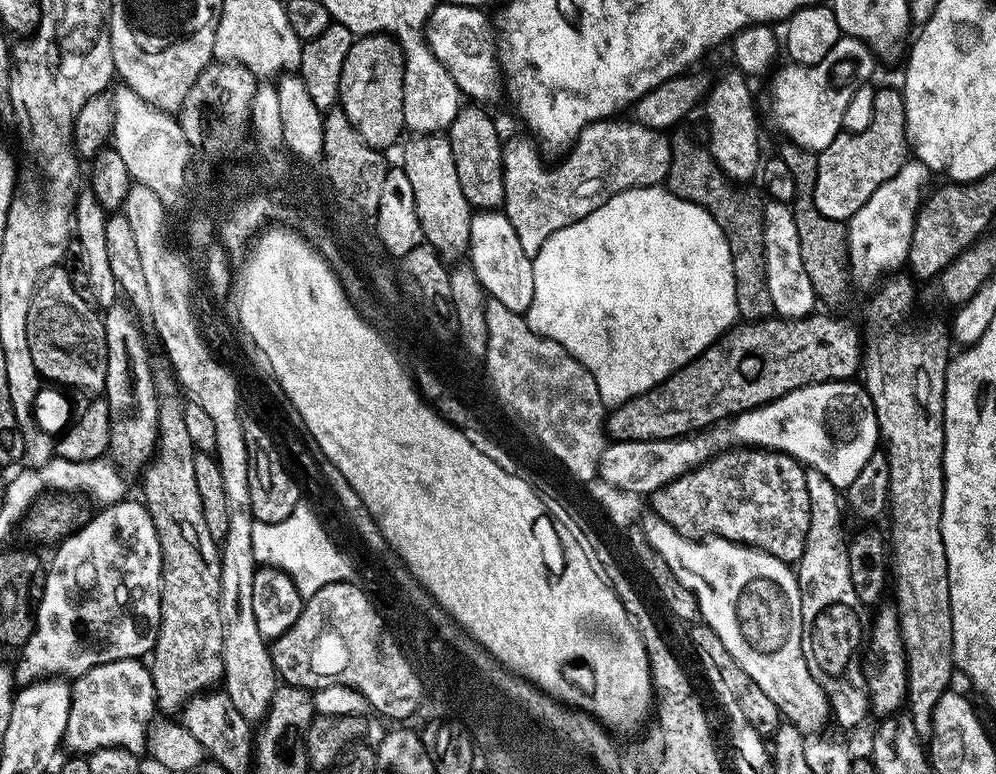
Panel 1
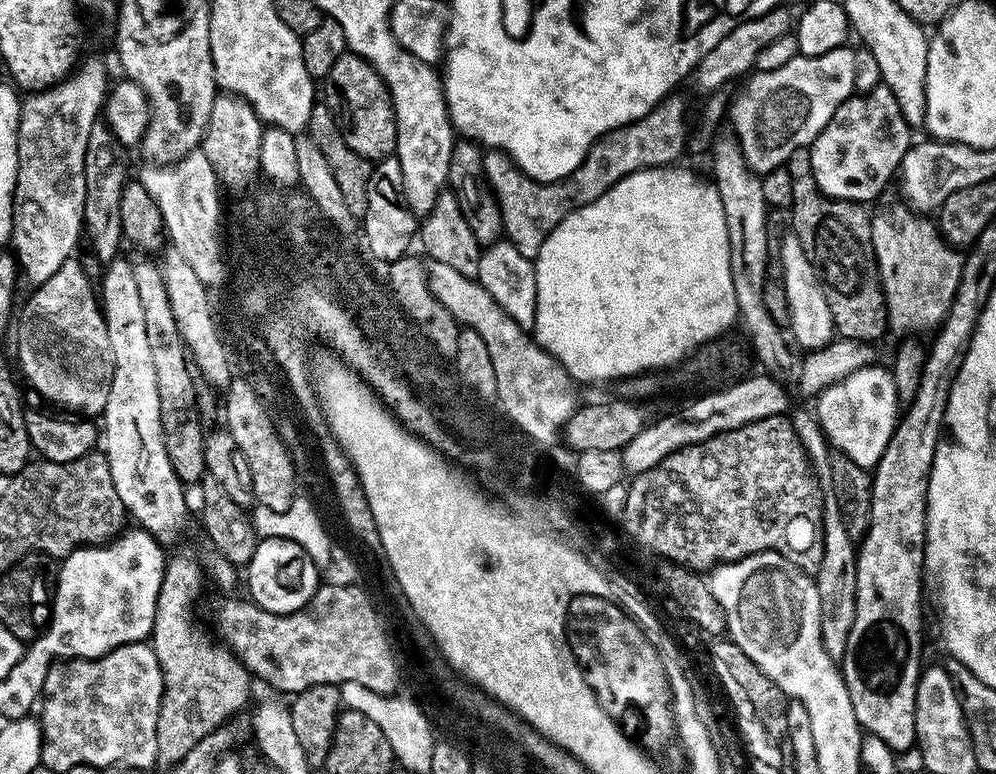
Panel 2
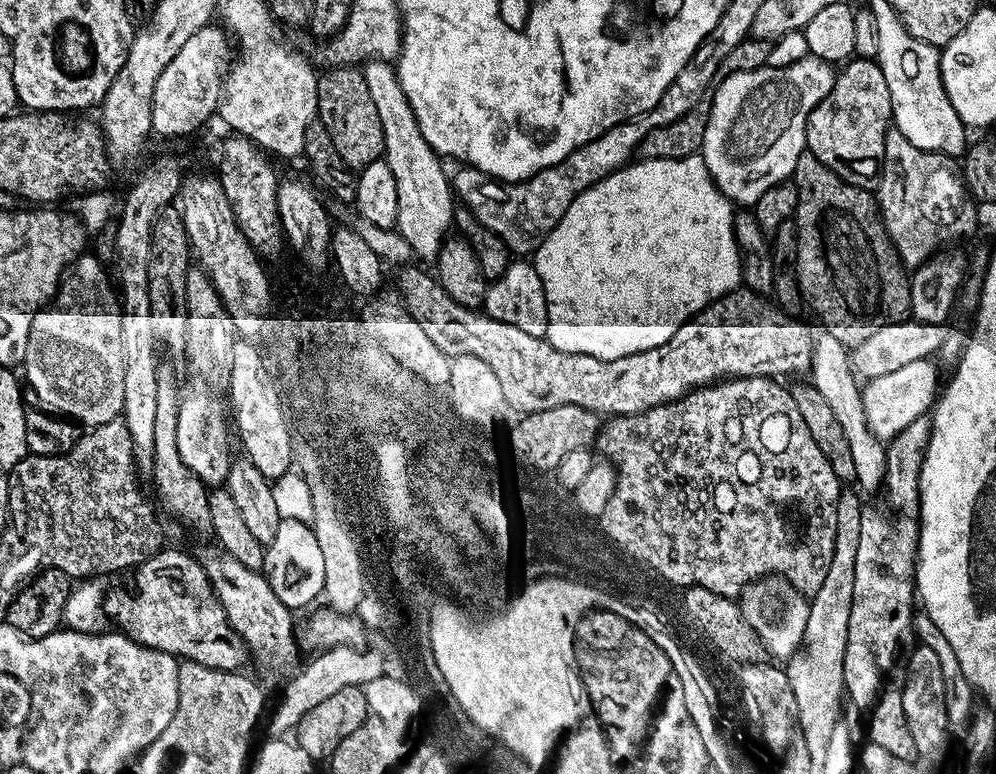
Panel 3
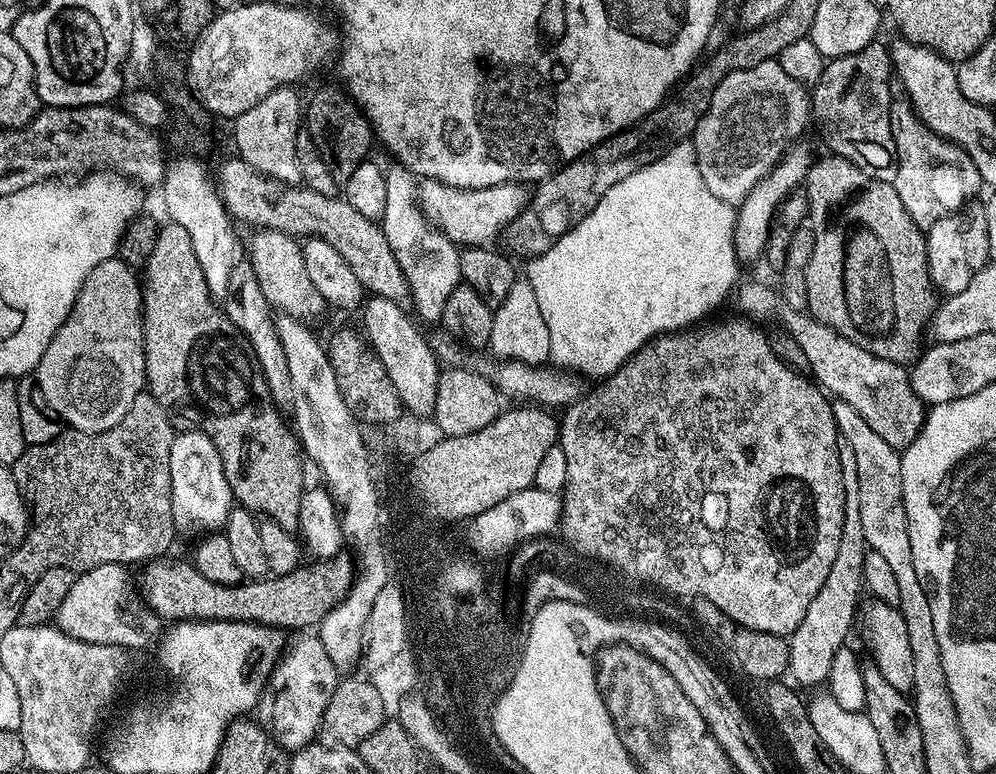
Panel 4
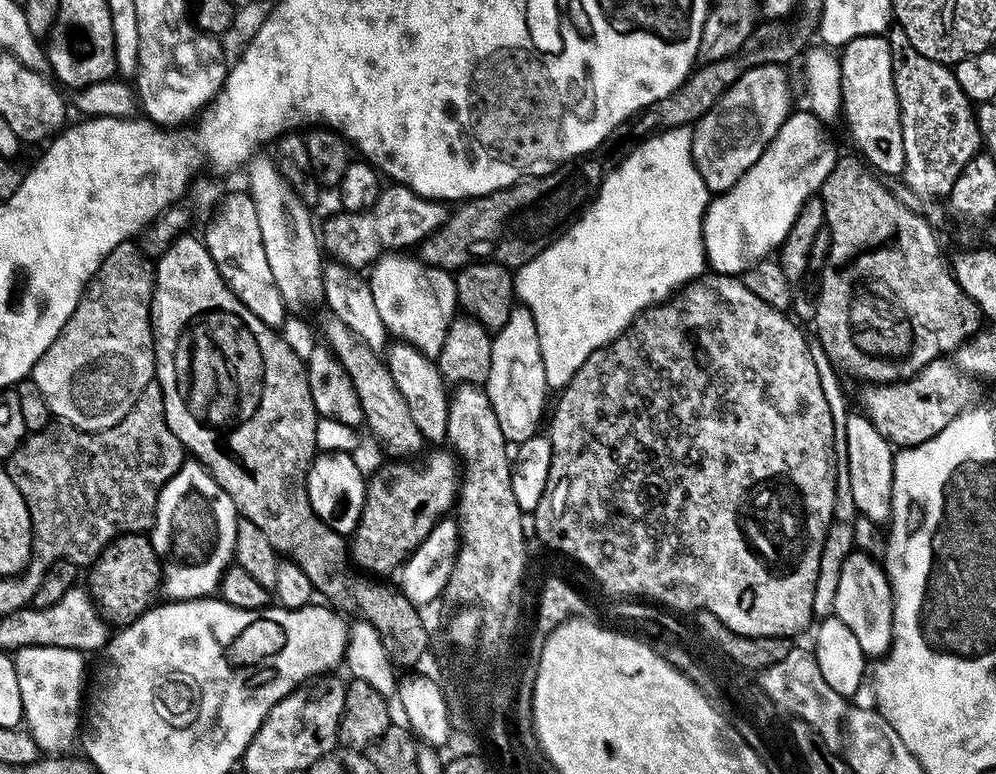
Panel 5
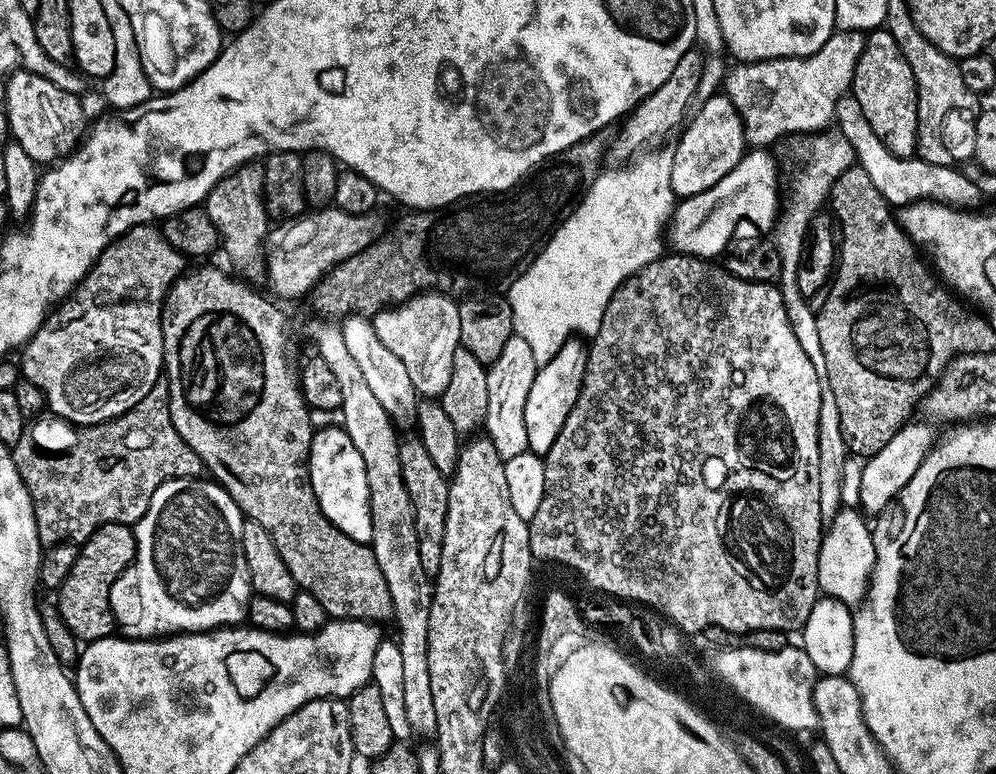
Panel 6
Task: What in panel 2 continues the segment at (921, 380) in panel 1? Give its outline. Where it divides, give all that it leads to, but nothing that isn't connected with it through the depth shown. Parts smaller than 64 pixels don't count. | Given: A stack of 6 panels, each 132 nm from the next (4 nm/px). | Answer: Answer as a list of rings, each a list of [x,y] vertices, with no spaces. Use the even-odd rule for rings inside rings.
[[[888,204],[885,208],[880,208],[874,212],[872,216],[872,245],[874,246],[874,254],[876,255],[876,269],[880,275],[880,285],[884,291],[884,301],[886,302],[886,310],[888,311],[888,328],[891,331],[901,332],[904,338],[908,338],[911,332],[928,332],[939,328],[940,323],[946,318],[946,314],[950,310],[950,302],[954,302],[954,294],[958,290],[958,278],[962,278],[962,266],[964,265],[964,252],[961,249],[951,245],[943,236],[940,235],[940,229],[935,223],[932,224],[927,215],[917,214],[911,207],[900,204]]]

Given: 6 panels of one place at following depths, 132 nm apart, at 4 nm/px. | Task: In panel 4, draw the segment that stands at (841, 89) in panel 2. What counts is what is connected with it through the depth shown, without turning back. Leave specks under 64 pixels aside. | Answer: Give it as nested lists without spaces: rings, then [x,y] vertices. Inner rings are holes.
[[[764,60],[758,66],[731,72],[714,92],[710,110],[692,137],[702,180],[713,196],[738,206],[757,182],[779,164],[790,142],[799,141],[796,139],[807,124],[809,127],[809,93],[776,60]]]

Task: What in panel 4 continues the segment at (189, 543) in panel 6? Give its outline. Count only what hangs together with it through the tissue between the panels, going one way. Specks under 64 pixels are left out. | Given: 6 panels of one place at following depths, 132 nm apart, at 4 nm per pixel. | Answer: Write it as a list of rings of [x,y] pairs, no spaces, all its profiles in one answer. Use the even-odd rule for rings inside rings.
[[[180,430],[170,446],[170,478],[172,479],[172,518],[181,529],[193,528],[199,534],[212,534],[223,529],[228,511],[234,506],[232,491],[222,470],[222,458],[199,430]]]

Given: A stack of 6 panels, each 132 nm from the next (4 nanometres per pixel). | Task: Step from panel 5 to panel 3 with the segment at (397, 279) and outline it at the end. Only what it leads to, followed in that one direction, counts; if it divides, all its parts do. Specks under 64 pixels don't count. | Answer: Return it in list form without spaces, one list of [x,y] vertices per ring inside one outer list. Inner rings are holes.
[[[372,58],[363,65],[362,71],[366,78],[366,86],[370,86],[370,98],[374,98],[378,118],[382,118],[386,159],[398,186],[398,214],[395,230],[410,244],[413,257],[421,256],[428,262],[435,261],[454,224],[454,193],[449,173],[447,171],[444,173],[444,168],[440,165],[443,164],[441,157],[436,155],[434,149],[426,142],[426,138],[422,138],[422,130],[418,130],[414,110],[410,110],[410,102],[406,102],[406,94],[402,94],[402,86],[396,77],[395,67],[387,59]]]

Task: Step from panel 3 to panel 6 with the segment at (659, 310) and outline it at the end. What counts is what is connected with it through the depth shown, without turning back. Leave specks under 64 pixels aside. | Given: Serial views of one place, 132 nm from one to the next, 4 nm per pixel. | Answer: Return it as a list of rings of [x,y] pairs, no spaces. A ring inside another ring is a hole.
[[[660,148],[657,152],[648,151],[652,150],[641,151],[623,166],[616,166],[613,172],[601,171],[580,204],[544,241],[544,249],[538,258],[534,258],[532,265],[507,285],[506,295],[510,302],[515,335],[521,336],[530,346],[537,366],[550,362],[550,358],[562,350],[565,342],[577,334],[588,338],[595,336],[610,298],[629,276],[660,259],[665,251],[666,240],[660,235],[663,232],[665,235],[678,203],[677,194],[671,188],[672,152],[668,148]]]

